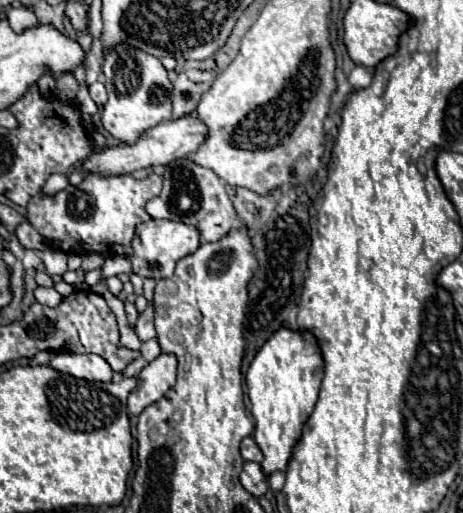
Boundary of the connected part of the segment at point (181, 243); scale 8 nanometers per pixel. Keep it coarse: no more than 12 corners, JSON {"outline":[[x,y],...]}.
{"outline":[[152,219],[136,229],[132,267],[170,279],[200,245],[194,225]]}

